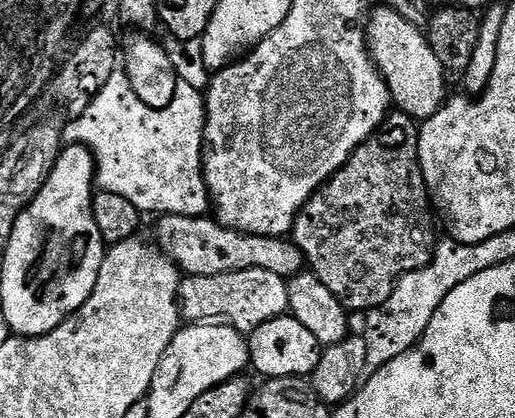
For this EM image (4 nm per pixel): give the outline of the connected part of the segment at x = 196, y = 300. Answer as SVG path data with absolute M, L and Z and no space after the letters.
M262 269L202 277L186 276L181 282L179 304L181 316L186 322L221 322L248 335L263 323L289 313L289 286L286 278Z

